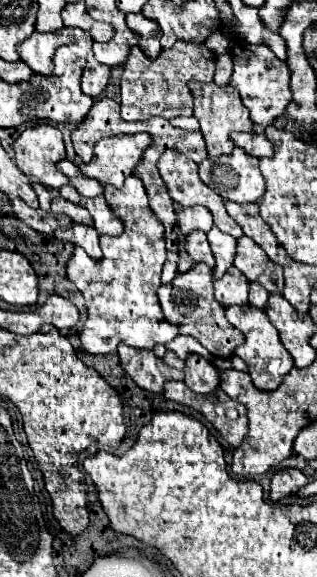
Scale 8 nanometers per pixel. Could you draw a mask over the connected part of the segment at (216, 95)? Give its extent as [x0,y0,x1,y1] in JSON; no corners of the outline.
[189,81,255,157]

